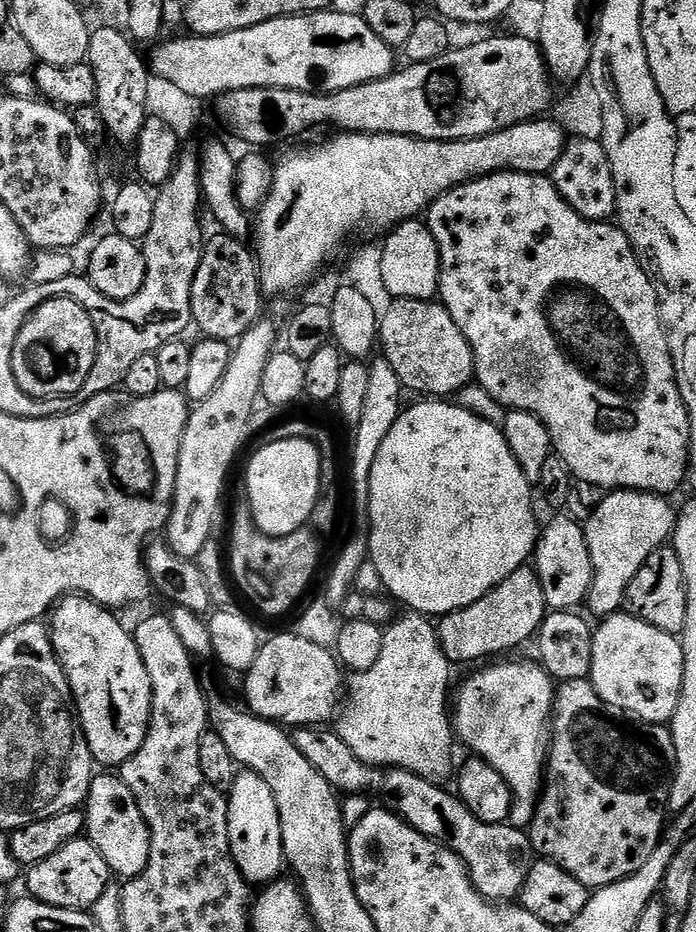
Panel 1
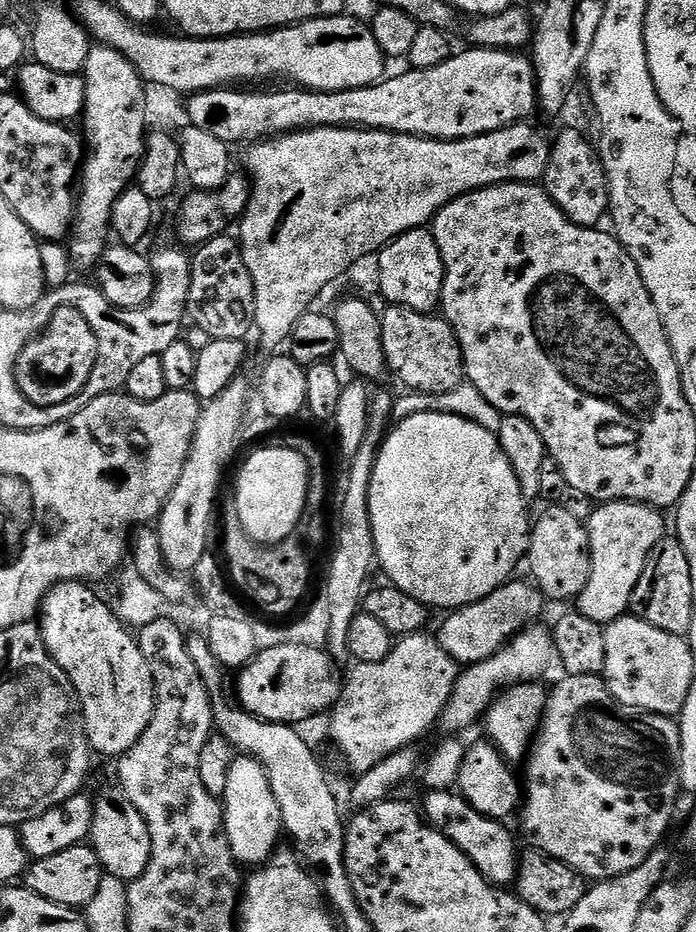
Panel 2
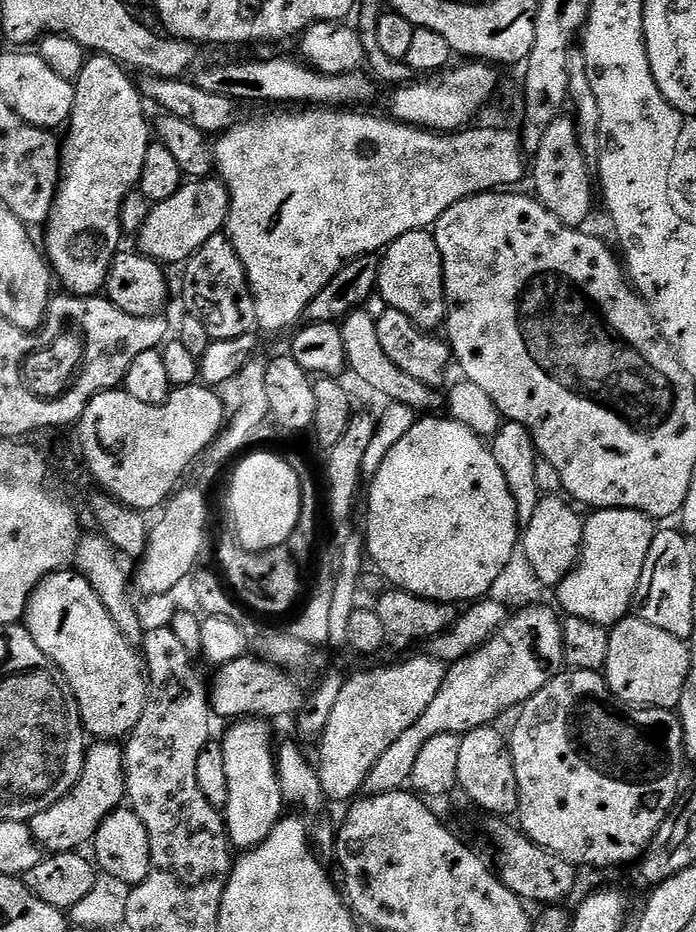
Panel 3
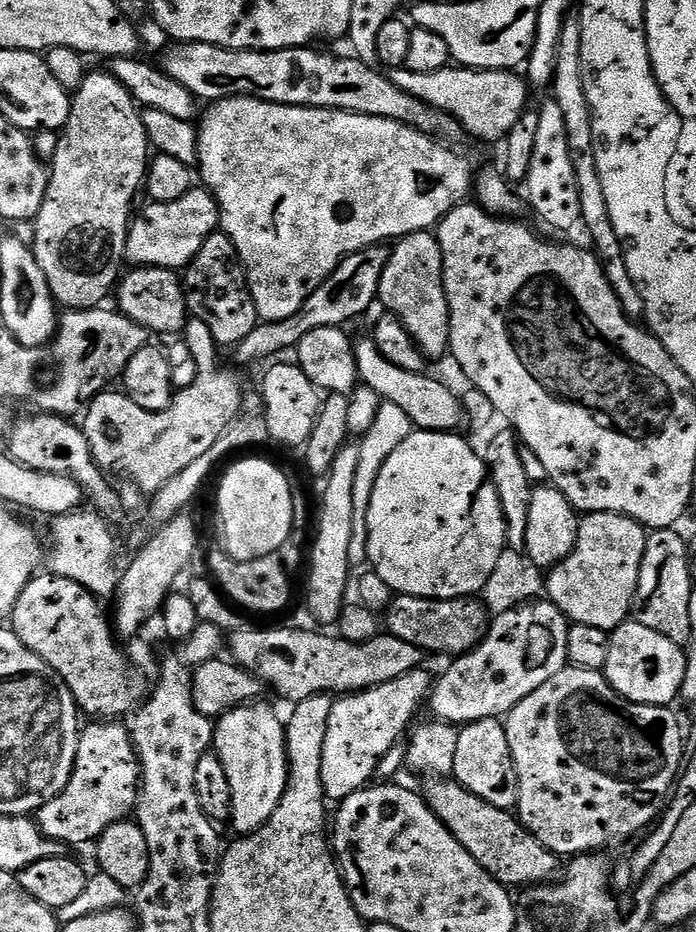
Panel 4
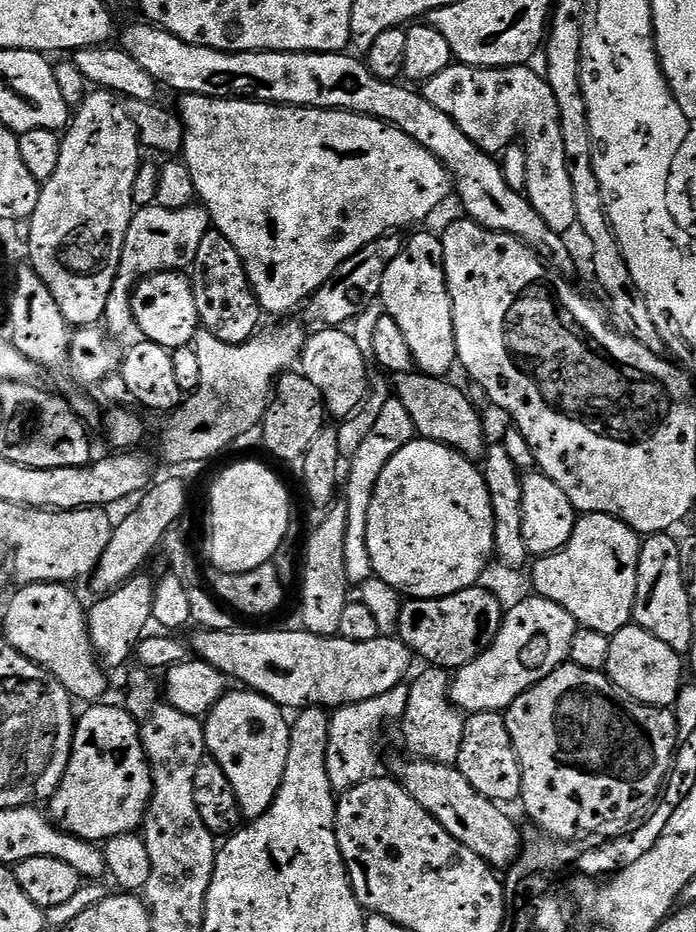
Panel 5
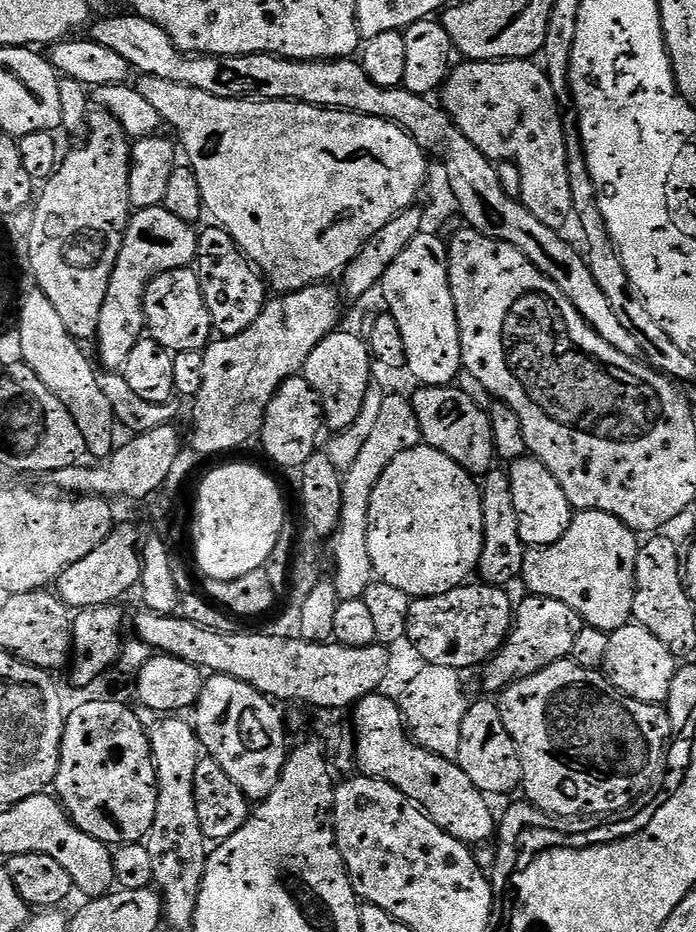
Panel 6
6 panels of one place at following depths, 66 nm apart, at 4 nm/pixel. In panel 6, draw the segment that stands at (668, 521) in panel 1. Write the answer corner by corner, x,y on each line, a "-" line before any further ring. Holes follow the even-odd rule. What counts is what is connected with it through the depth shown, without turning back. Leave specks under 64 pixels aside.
577,511
572,517
571,526
558,542
554,542
549,548
528,548
525,551
522,584
533,596
566,602
566,606
577,612
587,627
611,634
633,619
636,559
639,553
637,533
627,528
618,518
605,512

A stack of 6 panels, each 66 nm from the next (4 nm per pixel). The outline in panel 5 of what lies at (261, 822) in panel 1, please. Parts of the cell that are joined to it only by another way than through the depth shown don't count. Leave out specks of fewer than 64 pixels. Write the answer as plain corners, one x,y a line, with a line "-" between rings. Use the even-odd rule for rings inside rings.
229,690
218,703
212,707
203,721
204,746
207,755
216,761
218,766
226,774
230,786
234,786
234,794
238,798
238,806
241,813
249,821
257,820
274,802
274,798
280,789
280,783
286,770
286,754
290,752
290,731
289,717
284,717
282,708
268,700
261,692
251,690

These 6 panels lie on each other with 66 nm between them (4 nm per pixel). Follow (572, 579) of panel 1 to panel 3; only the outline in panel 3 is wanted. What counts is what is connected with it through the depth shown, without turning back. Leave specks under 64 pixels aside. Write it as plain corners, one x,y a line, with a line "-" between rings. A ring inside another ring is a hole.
544,496
538,502
538,510
534,510
534,518
530,518
523,529
522,552
545,589
555,589
572,573
579,561
580,550
584,546
584,520
575,510
567,499

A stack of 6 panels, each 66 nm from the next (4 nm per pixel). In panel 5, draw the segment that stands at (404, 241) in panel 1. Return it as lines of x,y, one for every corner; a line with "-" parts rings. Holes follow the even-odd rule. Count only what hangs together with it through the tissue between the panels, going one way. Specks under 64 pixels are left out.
420,232
407,237
404,249
390,262
386,278
382,278
379,303
384,304
386,315
398,322
398,330
402,330
410,345
410,354
414,354
416,367
425,376
444,378
452,367
457,367
452,303
444,273
444,241
439,235

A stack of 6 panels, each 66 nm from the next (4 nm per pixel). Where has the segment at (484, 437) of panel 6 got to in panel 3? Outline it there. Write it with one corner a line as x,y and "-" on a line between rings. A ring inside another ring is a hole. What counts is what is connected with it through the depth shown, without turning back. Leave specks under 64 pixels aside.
357,310
345,316
339,325
342,334
342,342
346,350
348,359
347,367
352,368
352,372
368,388
373,388
380,396
385,396
384,400
388,402
401,403
402,406
408,406
417,414
428,414
431,408
441,407
442,396
435,388
426,386
418,382
418,378
410,378
410,374
398,370
390,358
382,350
378,342
378,330
376,329
376,316
368,313
368,310

